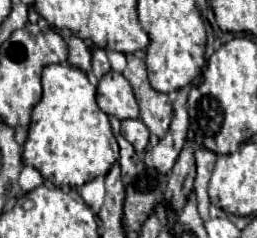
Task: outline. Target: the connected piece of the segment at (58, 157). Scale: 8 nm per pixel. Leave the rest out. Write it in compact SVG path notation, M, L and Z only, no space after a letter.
M48 65L42 71L42 87L44 95L32 111L22 161L38 169L42 177L46 181L52 181L56 187L78 187L86 181L92 181L98 175L106 175L118 159L118 143L112 133L108 115L100 111L100 107L96 105L96 87L88 81L86 73L70 65Z

